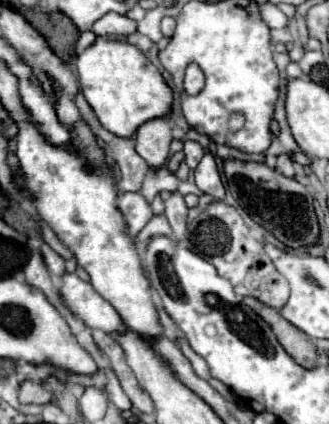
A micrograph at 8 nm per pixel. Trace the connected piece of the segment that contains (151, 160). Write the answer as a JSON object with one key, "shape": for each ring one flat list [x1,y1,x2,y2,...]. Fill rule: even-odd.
{"shape":[[155,118,137,130,135,148,147,160,149,168,159,170,169,158,171,140,173,140,173,136,171,136,171,128,169,128,167,120]]}

